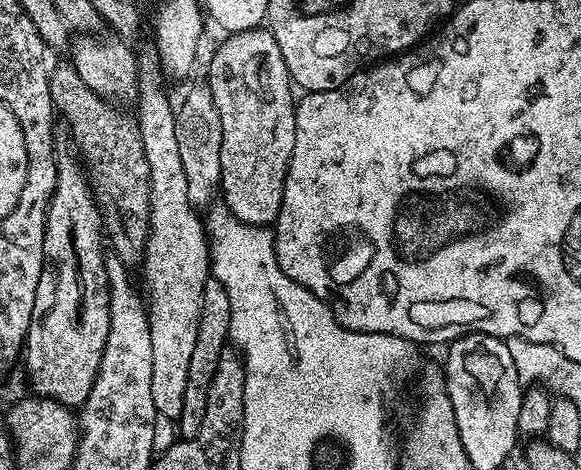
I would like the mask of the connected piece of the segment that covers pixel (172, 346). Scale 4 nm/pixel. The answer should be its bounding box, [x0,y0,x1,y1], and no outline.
[134,46,210,420]

